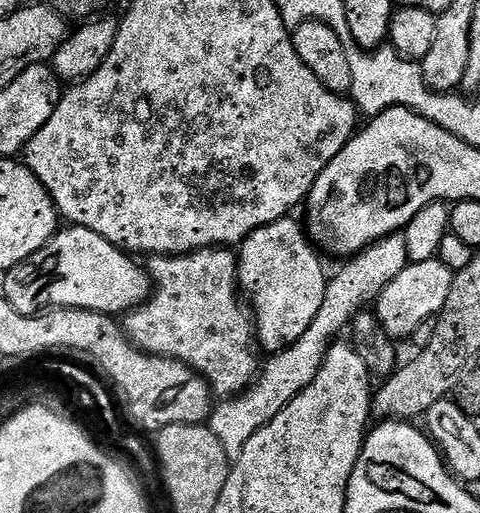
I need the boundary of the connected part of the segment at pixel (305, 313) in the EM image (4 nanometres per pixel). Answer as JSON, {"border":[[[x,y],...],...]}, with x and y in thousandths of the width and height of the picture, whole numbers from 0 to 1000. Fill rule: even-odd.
{"border":[[[608,423],[542,442],[498,476],[496,559],[513,577],[529,616],[531,659],[558,688],[592,684],[613,673],[613,665],[646,641],[646,626],[663,612],[685,546],[685,538],[675,536],[665,495],[669,491],[642,464],[635,444],[627,437],[623,442]]]}

